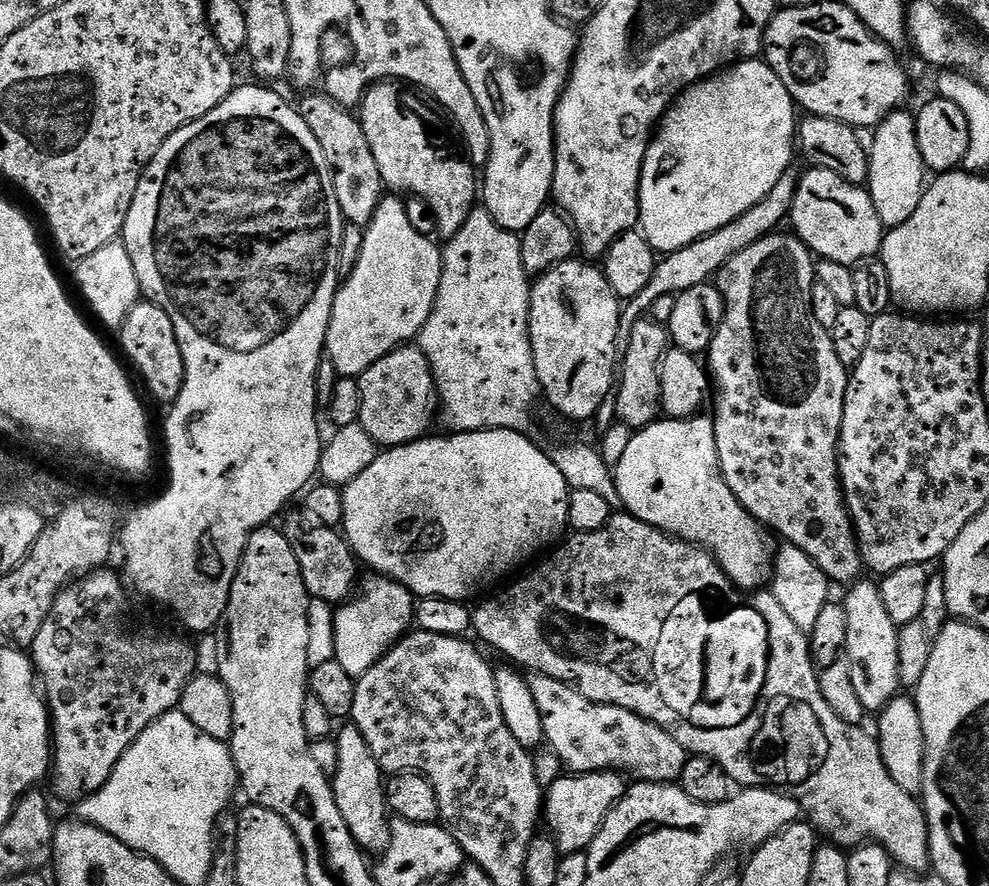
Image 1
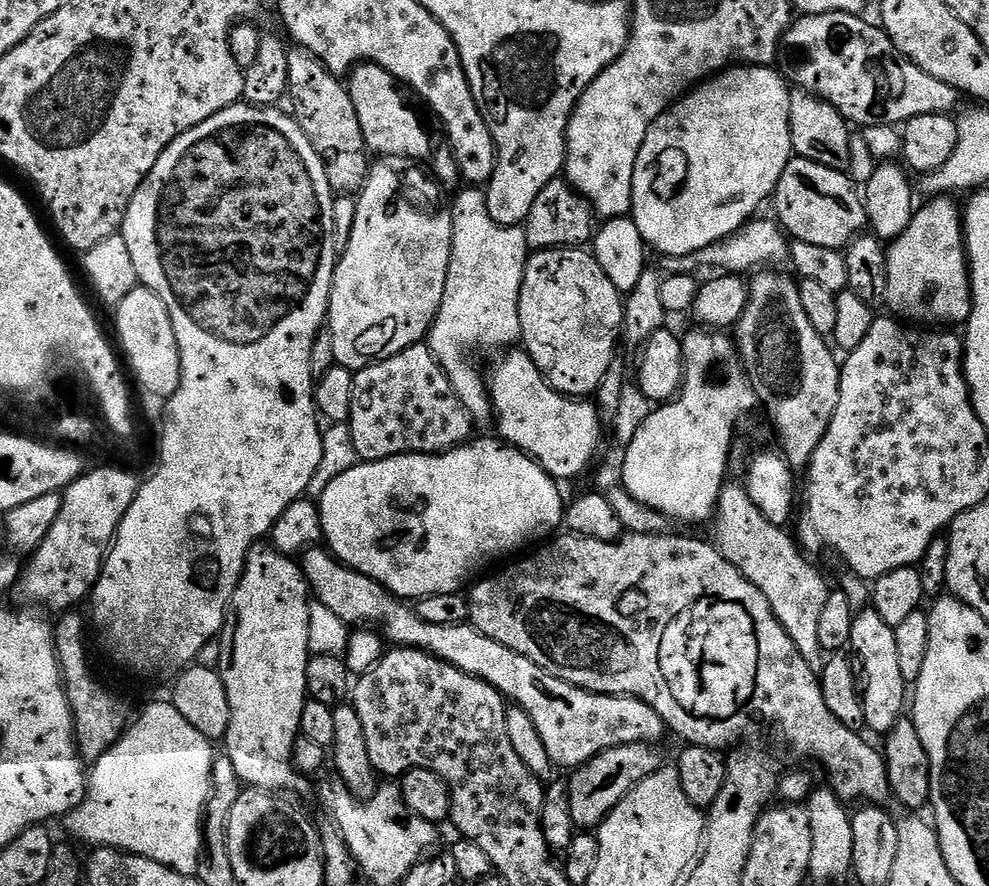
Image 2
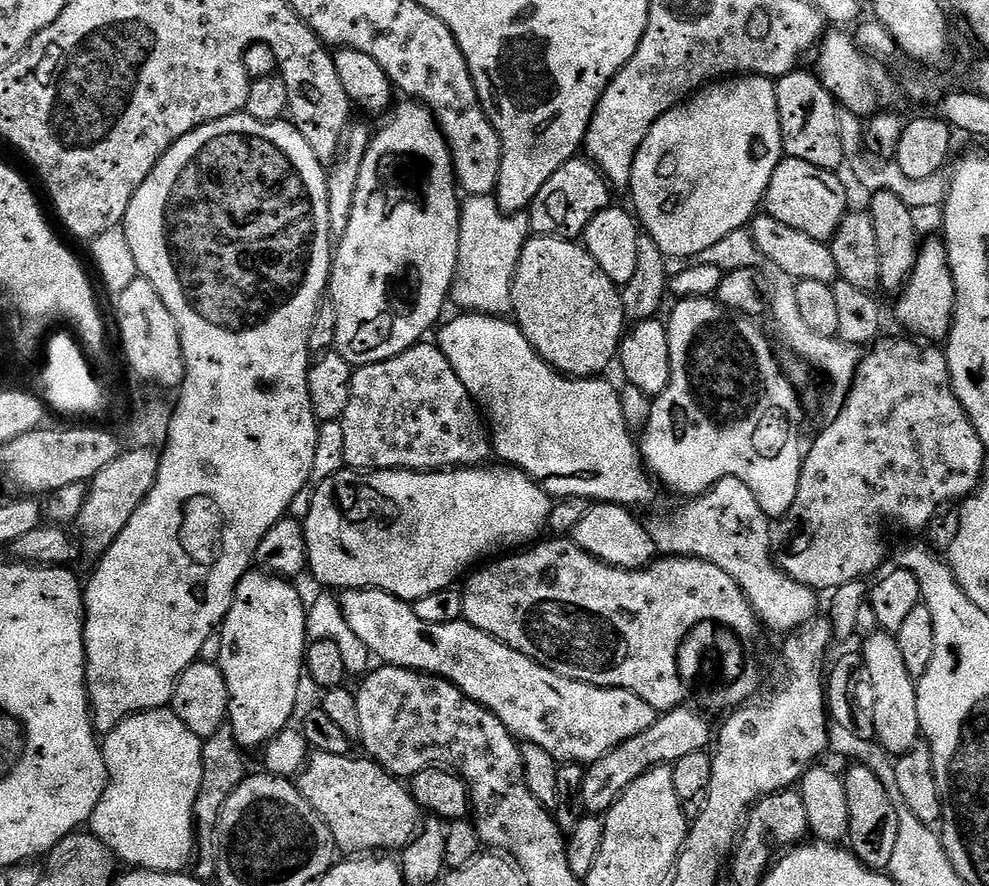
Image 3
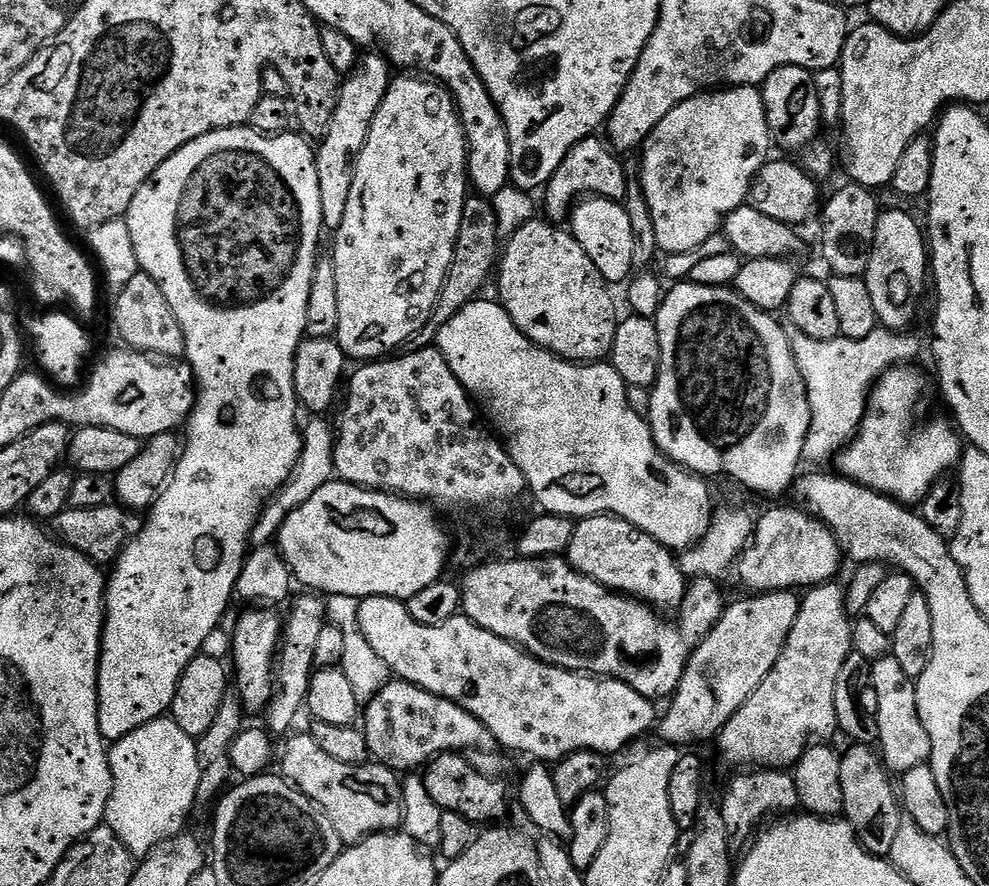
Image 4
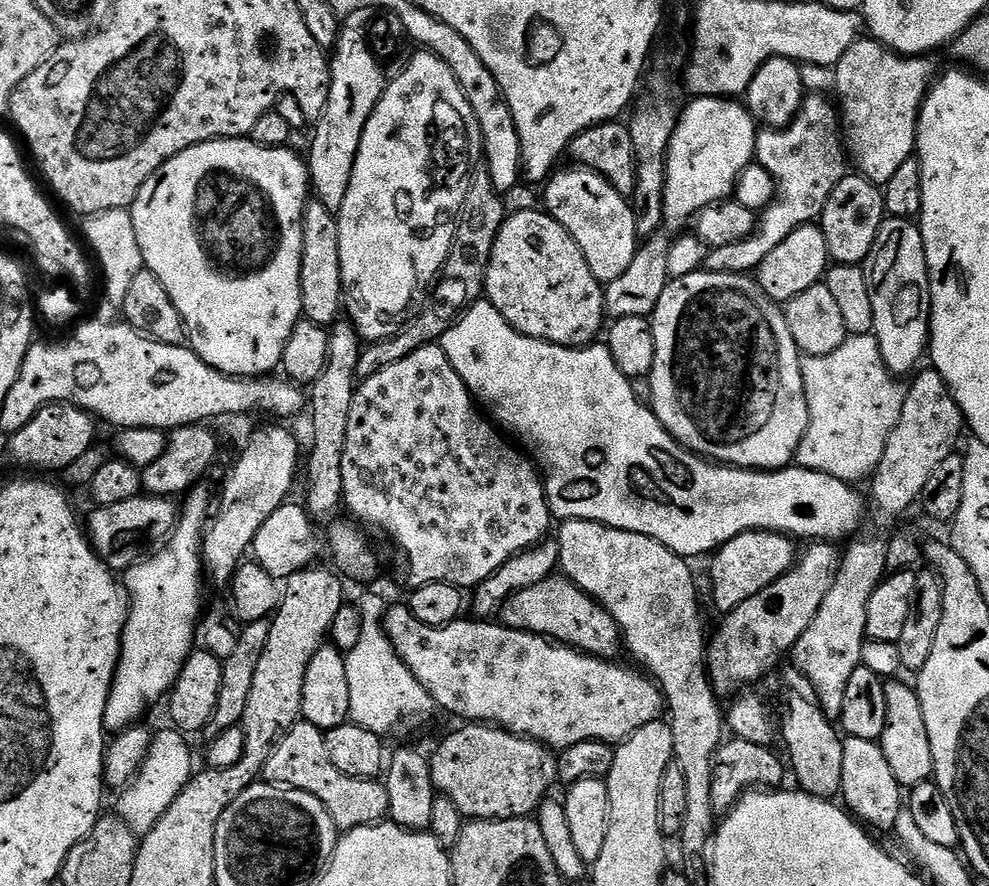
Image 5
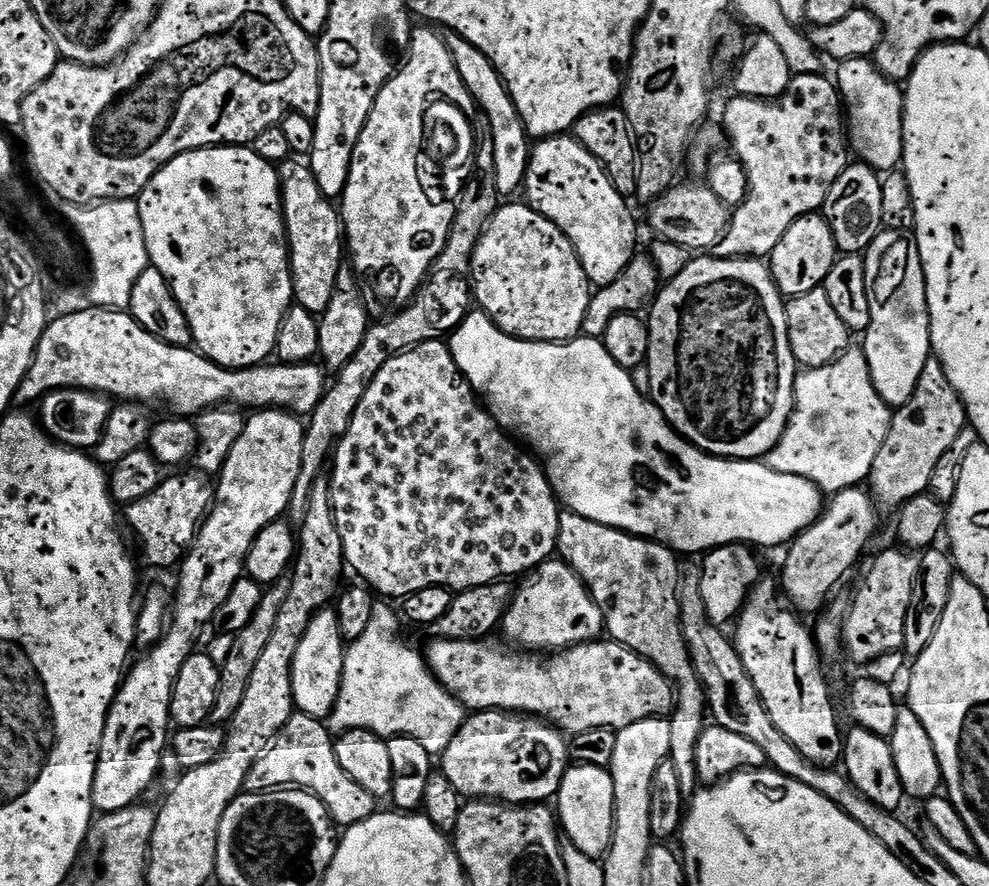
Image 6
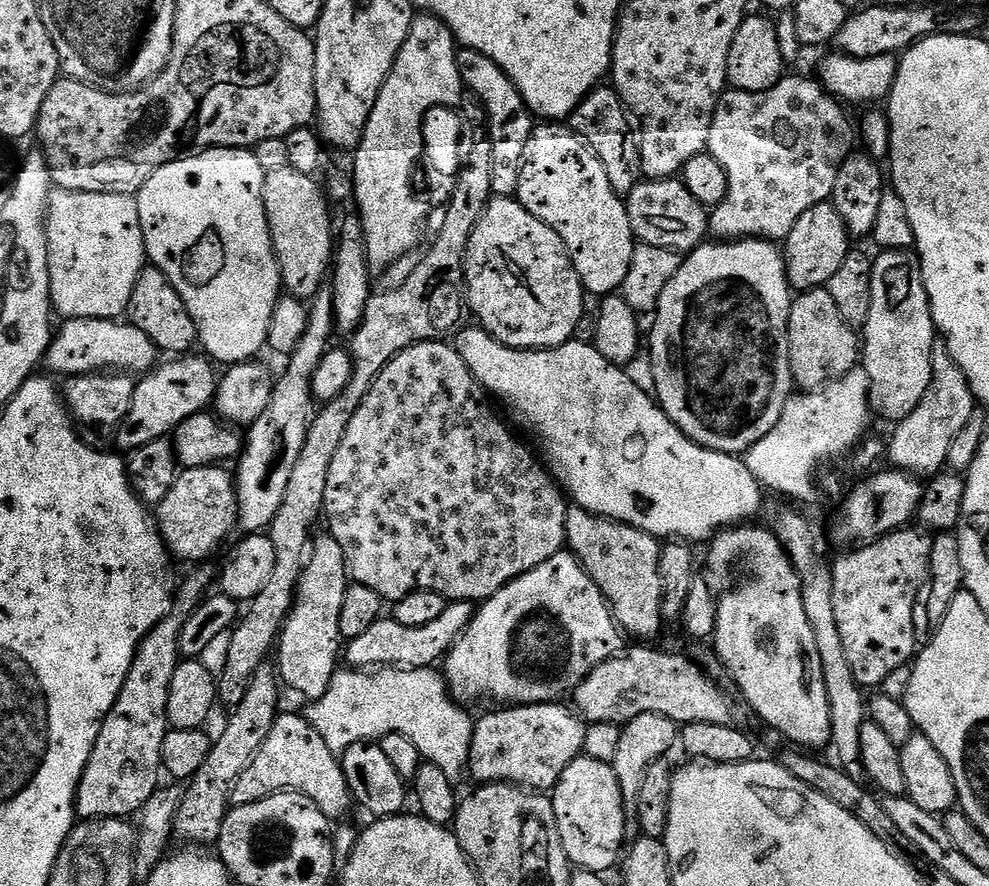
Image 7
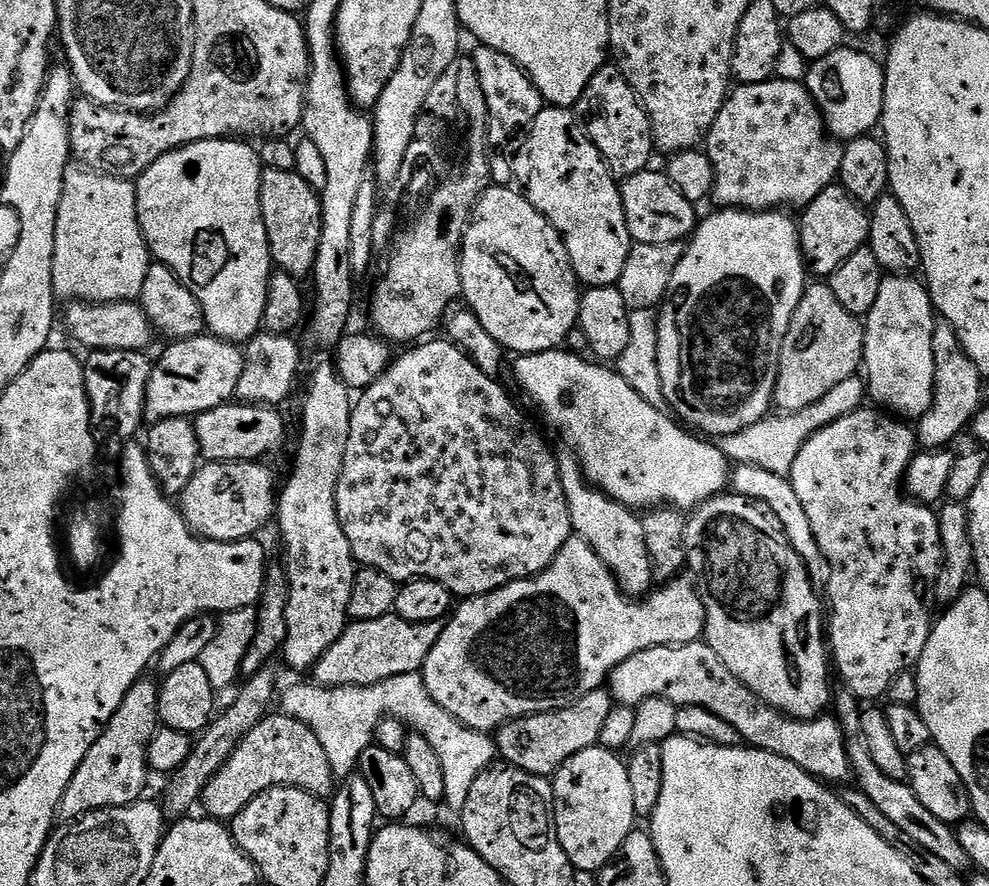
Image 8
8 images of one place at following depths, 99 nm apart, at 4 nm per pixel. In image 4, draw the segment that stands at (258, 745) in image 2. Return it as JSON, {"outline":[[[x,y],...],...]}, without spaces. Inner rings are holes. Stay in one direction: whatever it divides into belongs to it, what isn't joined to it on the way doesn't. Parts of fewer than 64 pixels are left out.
{"outline":[[[248,612],[240,621],[236,628],[231,629],[232,651],[230,653],[231,663],[236,663],[236,672],[234,668],[234,684],[238,689],[238,695],[243,703],[245,713],[252,712],[263,713],[272,702],[274,695],[274,665],[277,663],[280,646],[282,643],[282,616],[276,612]]]}

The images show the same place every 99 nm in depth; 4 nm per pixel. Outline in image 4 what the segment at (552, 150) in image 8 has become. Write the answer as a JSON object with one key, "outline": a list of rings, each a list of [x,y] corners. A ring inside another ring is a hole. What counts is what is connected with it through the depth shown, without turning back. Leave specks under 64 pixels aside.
{"outline":[[[600,196],[581,199],[571,209],[570,231],[582,250],[590,254],[590,262],[598,266],[598,274],[602,274],[609,285],[615,286],[625,279],[624,284],[633,275],[634,233],[630,231],[630,218],[626,215],[623,203],[603,200]]]}

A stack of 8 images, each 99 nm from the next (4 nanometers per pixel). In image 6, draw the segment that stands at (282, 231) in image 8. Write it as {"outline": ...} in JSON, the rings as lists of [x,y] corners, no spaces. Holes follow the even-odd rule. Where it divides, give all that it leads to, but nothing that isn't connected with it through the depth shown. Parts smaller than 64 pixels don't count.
{"outline":[[[280,126],[263,130],[258,138],[254,138],[250,145],[252,151],[256,152],[263,160],[279,166],[280,194],[284,201],[284,231],[288,237],[288,255],[290,257],[290,270],[292,271],[292,298],[299,307],[310,310],[314,314],[322,313],[326,306],[330,306],[330,297],[334,294],[334,282],[338,282],[338,270],[346,264],[346,237],[341,213],[337,205],[322,194],[318,182],[314,182],[314,174],[307,163],[299,164],[299,159],[290,158],[283,165],[287,157],[293,152],[289,140]]]}

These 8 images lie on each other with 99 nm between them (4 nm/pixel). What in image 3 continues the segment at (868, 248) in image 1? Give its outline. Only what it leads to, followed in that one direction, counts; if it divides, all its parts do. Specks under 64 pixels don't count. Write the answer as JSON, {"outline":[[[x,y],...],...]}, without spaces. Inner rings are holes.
{"outline":[[[791,158],[781,159],[764,195],[763,211],[786,226],[794,226],[794,230],[802,230],[802,234],[810,234],[810,238],[831,241],[842,218],[850,211],[848,192],[838,177],[836,172],[827,172],[818,166],[810,166],[810,162]]]}

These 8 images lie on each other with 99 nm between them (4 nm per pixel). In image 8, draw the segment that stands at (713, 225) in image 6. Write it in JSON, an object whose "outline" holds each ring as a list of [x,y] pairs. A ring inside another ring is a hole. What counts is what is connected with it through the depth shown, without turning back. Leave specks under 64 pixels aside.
{"outline":[[[645,170],[627,177],[620,184],[622,210],[626,214],[626,226],[636,244],[668,244],[687,241],[696,231],[698,223],[697,205],[692,204],[670,182],[663,171]]]}

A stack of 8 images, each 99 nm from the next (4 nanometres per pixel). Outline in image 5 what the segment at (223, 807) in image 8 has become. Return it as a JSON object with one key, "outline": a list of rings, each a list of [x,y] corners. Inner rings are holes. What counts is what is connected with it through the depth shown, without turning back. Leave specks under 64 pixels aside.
{"outline":[[[297,722],[278,743],[270,762],[266,762],[263,779],[269,784],[297,788],[314,794],[326,806],[334,826],[341,833],[367,824],[379,824],[388,816],[388,792],[379,779],[363,780],[342,774],[324,753],[324,733],[318,726]]]}

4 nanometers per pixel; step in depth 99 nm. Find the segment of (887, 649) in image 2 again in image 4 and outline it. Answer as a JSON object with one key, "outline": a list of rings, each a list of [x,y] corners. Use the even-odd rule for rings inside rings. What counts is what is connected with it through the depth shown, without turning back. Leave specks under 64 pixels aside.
{"outline":[[[891,654],[871,661],[870,692],[876,695],[874,715],[880,735],[878,751],[889,773],[903,774],[914,770],[914,766],[929,763],[932,759],[930,734],[926,734],[926,726],[922,726],[922,718],[918,714],[916,681],[906,675]]]}

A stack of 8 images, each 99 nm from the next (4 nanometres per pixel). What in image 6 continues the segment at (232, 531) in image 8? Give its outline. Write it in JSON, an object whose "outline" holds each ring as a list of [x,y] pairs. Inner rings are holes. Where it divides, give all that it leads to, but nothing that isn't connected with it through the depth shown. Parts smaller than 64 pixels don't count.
{"outline":[[[191,471],[185,476],[165,475],[151,494],[146,494],[146,498],[138,498],[138,502],[123,509],[123,523],[127,531],[129,528],[136,535],[140,552],[152,568],[175,569],[187,556],[205,518],[212,511],[216,499],[213,481],[199,471]]]}

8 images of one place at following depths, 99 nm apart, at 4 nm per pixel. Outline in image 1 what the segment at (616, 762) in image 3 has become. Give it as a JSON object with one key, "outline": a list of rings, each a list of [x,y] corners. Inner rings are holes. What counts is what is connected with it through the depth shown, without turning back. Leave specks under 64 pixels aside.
{"outline":[[[615,770],[603,772],[582,772],[579,774],[561,774],[546,788],[542,800],[542,816],[548,820],[547,831],[556,839],[561,853],[582,852],[592,844],[602,822],[608,817],[608,811],[626,791],[625,777]]]}

